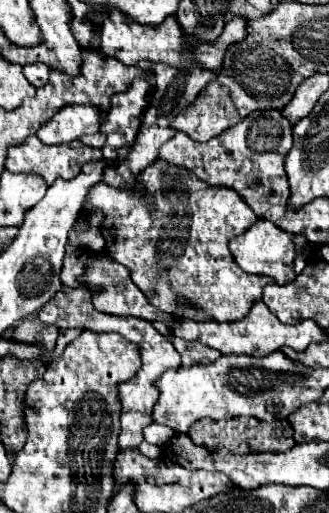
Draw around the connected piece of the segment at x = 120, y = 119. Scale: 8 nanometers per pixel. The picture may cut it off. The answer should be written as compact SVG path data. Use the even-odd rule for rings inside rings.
M133 80L131 88L123 94L113 96L111 110L101 124L101 132L107 134L107 142L103 146L103 156L111 160L115 150L121 146L131 146L135 142L135 134L141 126L141 112L145 108L145 94L149 90L147 80Z

